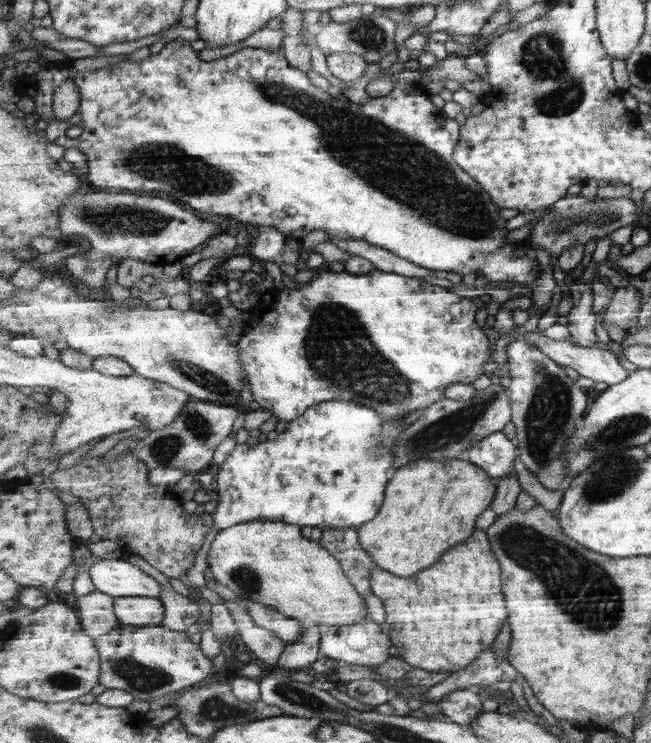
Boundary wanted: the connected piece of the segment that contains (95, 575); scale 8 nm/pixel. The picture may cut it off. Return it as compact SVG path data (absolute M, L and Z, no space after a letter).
M126 557L97 560L89 572L97 590L115 598L125 596L159 598L163 594L161 582L143 572L139 566L128 562Z

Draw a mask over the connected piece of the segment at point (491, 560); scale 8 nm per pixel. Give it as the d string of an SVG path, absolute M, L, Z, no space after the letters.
M476 529L475 536L465 544L457 544L439 558L439 564L407 577L395 576L379 565L371 569L373 592L385 603L388 615L384 629L395 646L397 654L412 667L429 672L455 672L466 669L479 659L479 655L489 645L493 645L499 632L503 630L509 612L505 606L505 594L501 590L501 572L498 558L491 552L487 529Z

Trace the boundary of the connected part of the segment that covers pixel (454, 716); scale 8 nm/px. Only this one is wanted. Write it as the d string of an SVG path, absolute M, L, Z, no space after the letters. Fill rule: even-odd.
M472 688L455 690L439 703L449 720L463 726L471 726L473 719L483 713L482 696Z

